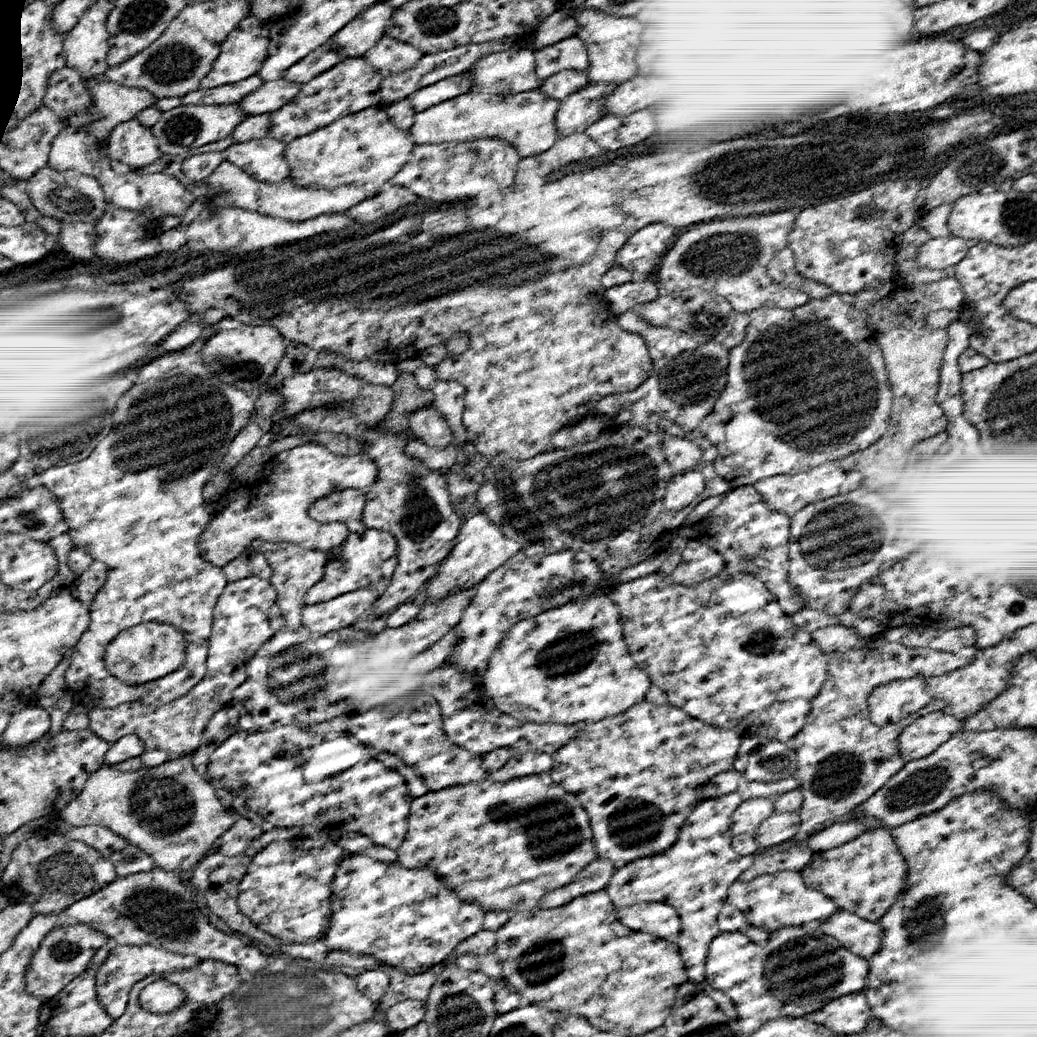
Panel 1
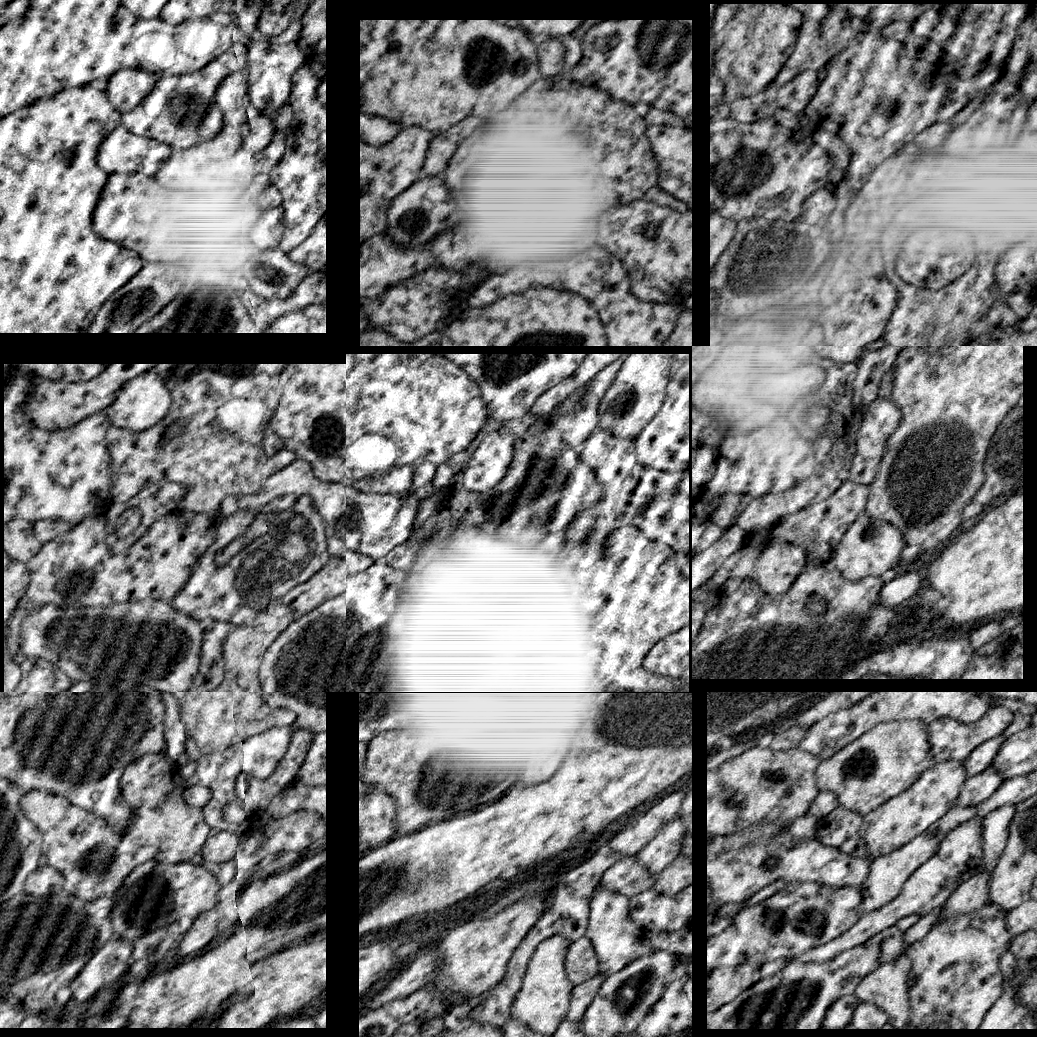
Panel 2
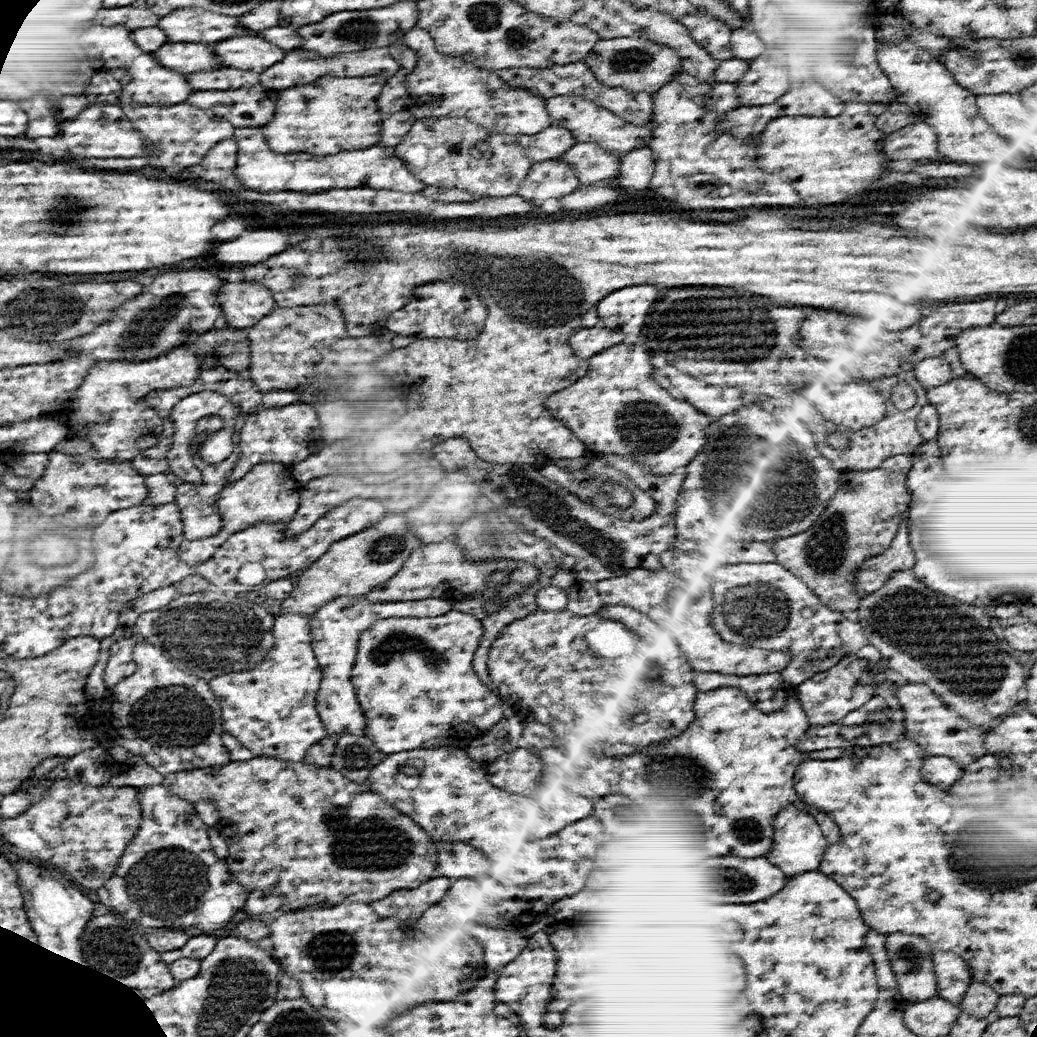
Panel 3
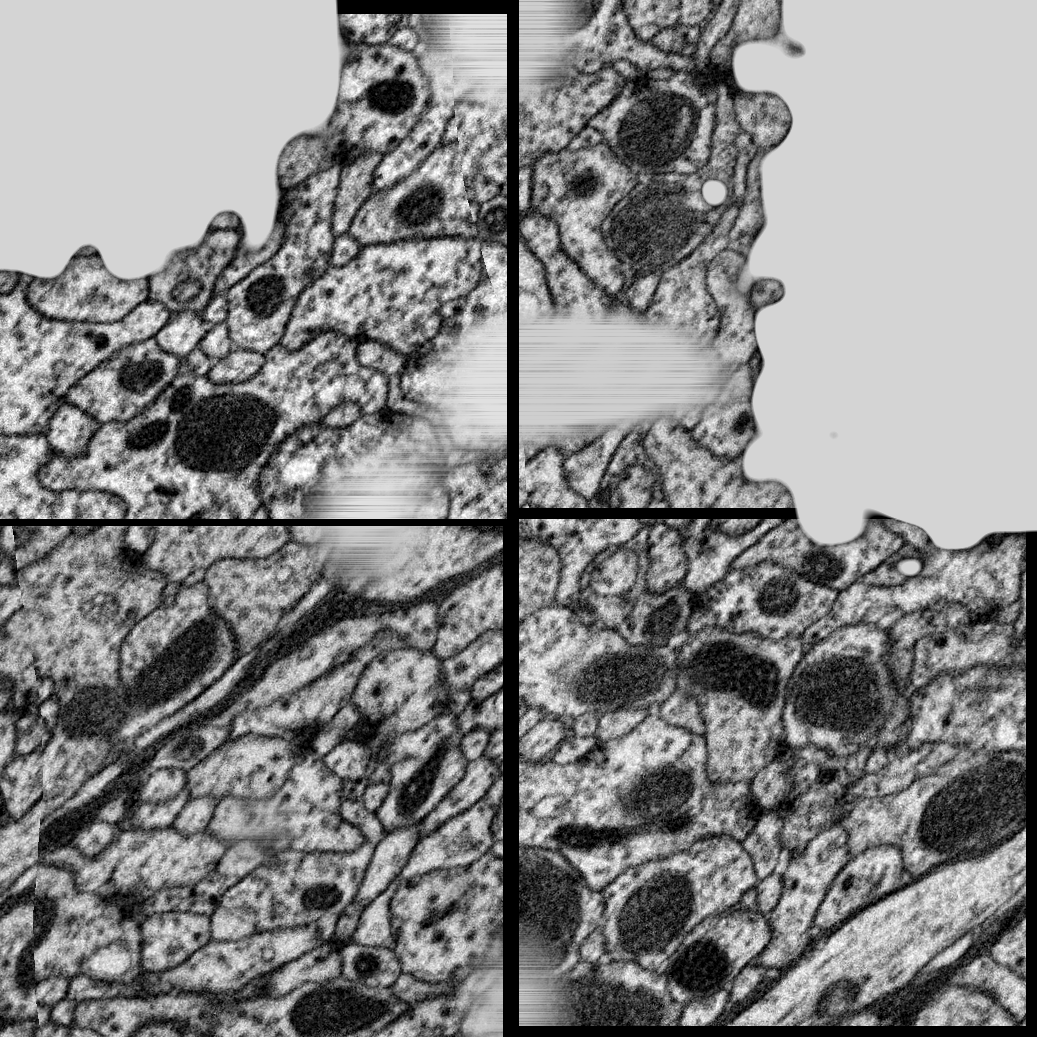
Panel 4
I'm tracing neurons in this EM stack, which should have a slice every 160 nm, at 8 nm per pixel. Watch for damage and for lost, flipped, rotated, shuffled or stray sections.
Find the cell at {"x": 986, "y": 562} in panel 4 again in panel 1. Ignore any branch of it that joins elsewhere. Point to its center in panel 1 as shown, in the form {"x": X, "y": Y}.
{"x": 784, "y": 493}

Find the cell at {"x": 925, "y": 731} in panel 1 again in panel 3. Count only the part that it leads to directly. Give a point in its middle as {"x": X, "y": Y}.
{"x": 797, "y": 844}

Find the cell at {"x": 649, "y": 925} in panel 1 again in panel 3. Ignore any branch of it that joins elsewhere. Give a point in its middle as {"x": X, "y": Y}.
{"x": 499, "y": 946}

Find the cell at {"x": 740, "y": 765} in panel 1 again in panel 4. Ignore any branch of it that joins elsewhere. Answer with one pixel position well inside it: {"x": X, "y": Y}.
{"x": 238, "y": 366}

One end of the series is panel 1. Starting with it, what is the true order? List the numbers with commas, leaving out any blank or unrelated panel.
1, 2, 3, 4

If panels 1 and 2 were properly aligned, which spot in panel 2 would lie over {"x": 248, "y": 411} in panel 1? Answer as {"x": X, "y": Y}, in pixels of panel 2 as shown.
{"x": 870, "y": 492}

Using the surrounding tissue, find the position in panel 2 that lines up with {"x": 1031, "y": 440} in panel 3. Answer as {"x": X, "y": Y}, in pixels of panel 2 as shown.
{"x": 91, "y": 836}

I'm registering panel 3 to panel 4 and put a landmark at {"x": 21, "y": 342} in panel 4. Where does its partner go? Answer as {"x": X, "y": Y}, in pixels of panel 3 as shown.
{"x": 786, "y": 972}

